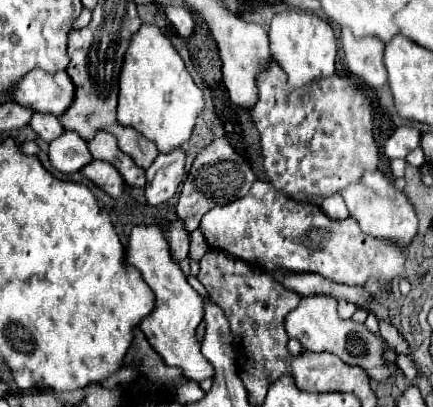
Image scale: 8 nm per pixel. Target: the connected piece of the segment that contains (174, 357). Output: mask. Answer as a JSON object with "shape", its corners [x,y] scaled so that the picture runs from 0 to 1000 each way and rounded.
{"shape":[[[358,553],[307,558],[293,597],[293,646],[316,656],[330,690],[349,705],[363,735],[353,774],[326,789],[321,808],[335,818],[349,853],[372,872],[376,892],[404,897],[418,907],[423,931],[464,941],[497,921],[492,897],[464,872],[464,838],[455,833],[455,803],[469,784],[469,730],[436,700],[418,656],[390,627],[390,597],[376,587],[372,563]]]}

